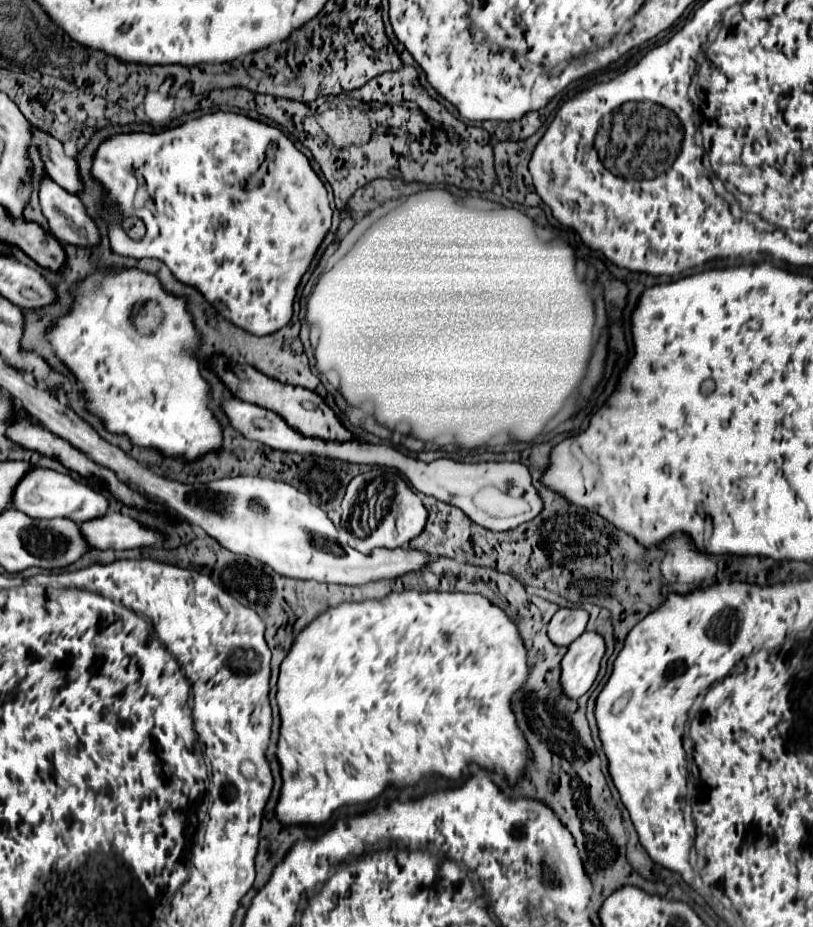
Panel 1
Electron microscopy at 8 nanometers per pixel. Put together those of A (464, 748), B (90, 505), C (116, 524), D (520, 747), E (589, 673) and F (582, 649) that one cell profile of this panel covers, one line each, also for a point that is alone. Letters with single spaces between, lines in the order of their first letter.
A D
B
C
E F

